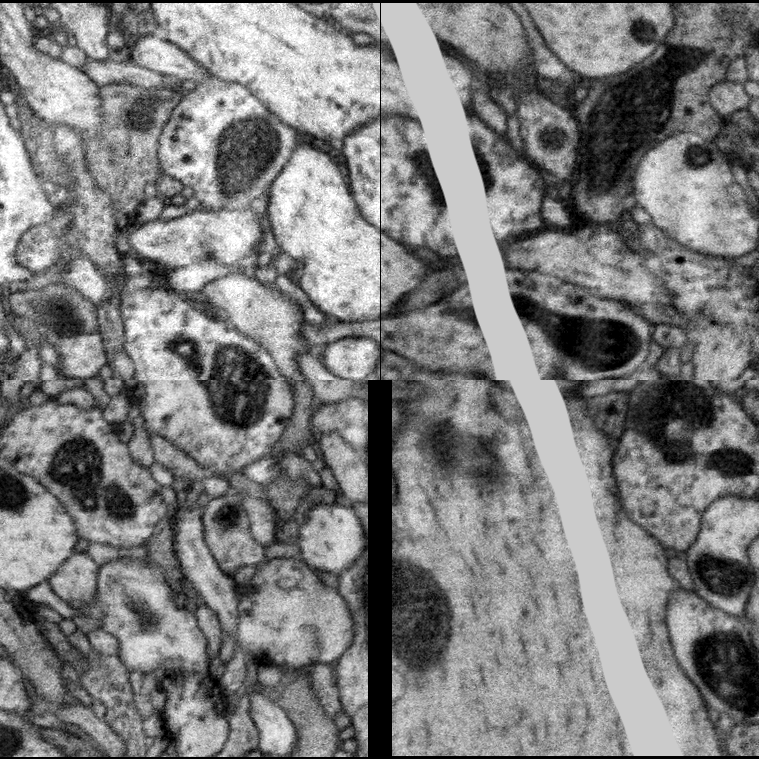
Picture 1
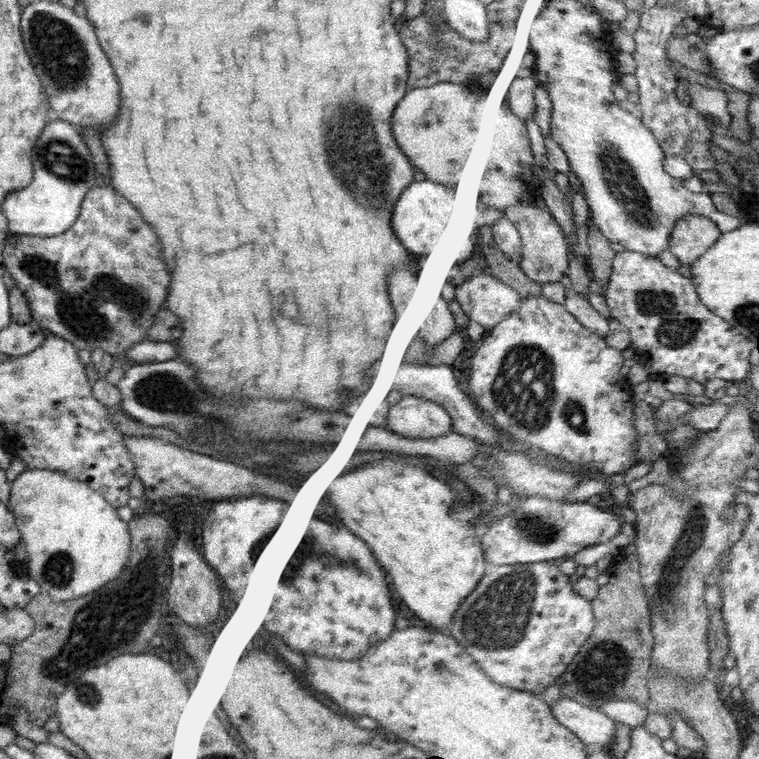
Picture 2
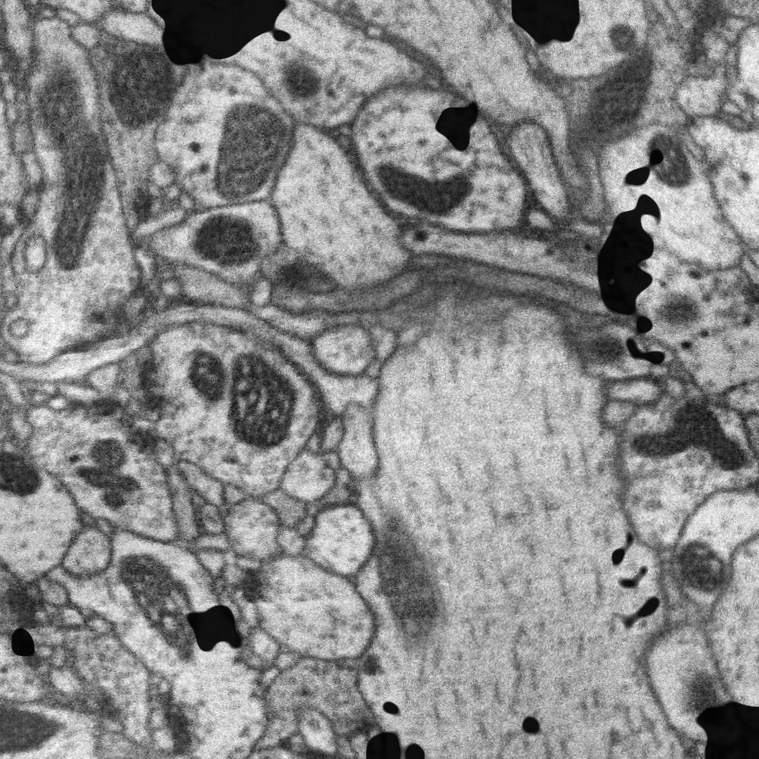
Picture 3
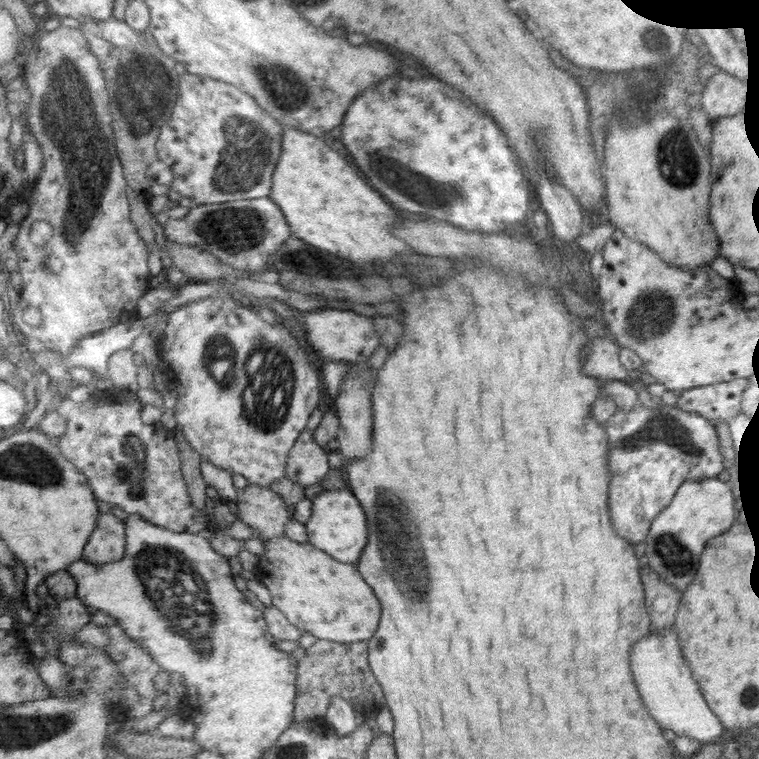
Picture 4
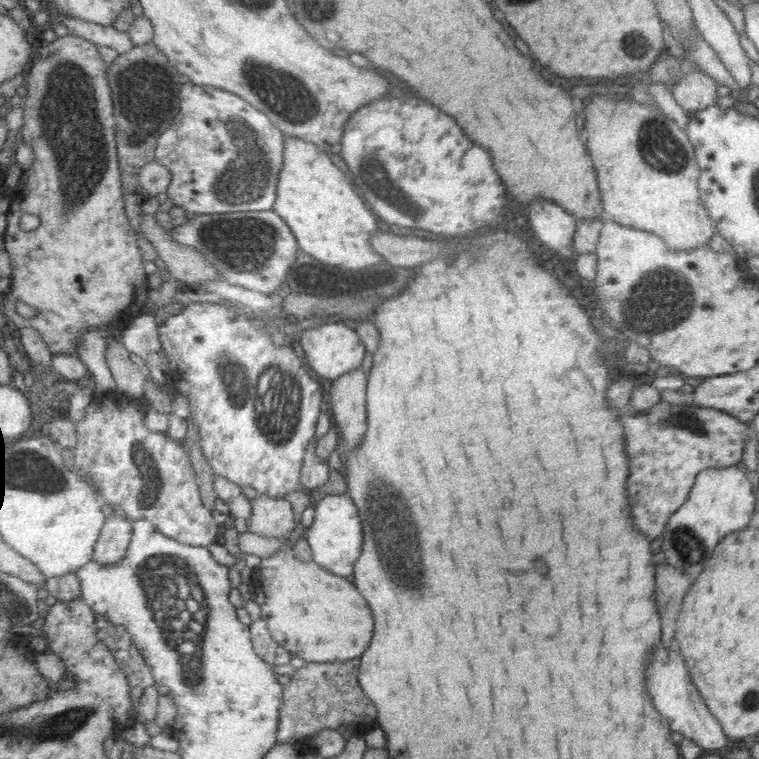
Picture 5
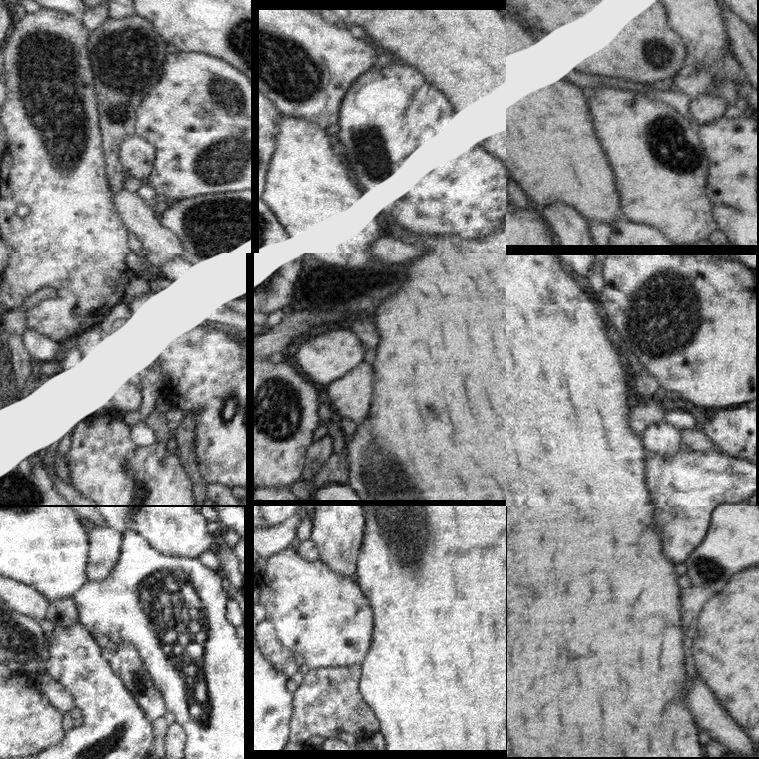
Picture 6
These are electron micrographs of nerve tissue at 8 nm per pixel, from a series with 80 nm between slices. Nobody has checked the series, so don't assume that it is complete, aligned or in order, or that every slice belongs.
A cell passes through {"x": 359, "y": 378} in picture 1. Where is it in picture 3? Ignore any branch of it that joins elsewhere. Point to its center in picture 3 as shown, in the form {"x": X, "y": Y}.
{"x": 347, "y": 349}

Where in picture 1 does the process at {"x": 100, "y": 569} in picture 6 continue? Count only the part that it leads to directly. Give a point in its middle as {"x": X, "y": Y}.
{"x": 77, "y": 583}

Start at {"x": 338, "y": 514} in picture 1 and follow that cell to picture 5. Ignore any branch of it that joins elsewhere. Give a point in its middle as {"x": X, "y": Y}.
{"x": 336, "y": 537}

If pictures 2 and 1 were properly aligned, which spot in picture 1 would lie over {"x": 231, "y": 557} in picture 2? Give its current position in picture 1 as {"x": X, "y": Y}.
{"x": 513, "y": 175}

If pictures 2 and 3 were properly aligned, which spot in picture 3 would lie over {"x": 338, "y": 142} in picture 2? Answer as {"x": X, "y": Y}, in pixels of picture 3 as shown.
{"x": 431, "y": 621}

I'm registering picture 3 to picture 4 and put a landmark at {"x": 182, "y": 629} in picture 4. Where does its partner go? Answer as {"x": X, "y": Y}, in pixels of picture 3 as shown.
{"x": 167, "y": 637}

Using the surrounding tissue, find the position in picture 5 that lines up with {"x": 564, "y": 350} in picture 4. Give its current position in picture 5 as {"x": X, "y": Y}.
{"x": 554, "y": 345}

